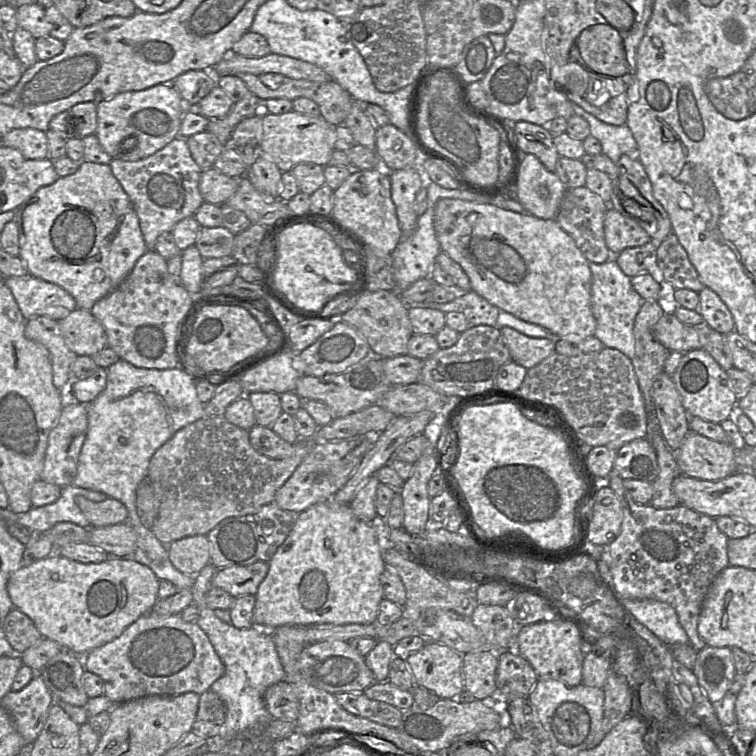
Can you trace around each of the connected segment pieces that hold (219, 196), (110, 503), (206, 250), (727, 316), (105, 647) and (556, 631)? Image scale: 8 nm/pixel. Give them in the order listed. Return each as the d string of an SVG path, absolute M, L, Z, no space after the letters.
M215 168L203 170L199 189L204 202L223 205L236 193L239 179L227 176Z
M77 496L75 503L88 520L90 527L103 527L123 523L127 519L127 509L122 502L107 498L95 502L84 496Z
M223 226L201 227L195 245L203 259L223 258L232 256L234 241L235 235Z
M704 287L699 293L698 312L704 321L717 332L728 335L735 330L733 316L717 293Z
M153 612L142 615L118 637L88 652L84 668L104 682L104 695L114 705L152 695L179 695L187 692L202 694L225 672L225 666L207 634L195 622L184 621L180 614L160 616Z
M550 616L544 621L529 624L517 629L515 650L533 667L539 679L553 679L569 687L582 683L582 666L586 654L586 643L580 637L576 626L570 621L553 619Z

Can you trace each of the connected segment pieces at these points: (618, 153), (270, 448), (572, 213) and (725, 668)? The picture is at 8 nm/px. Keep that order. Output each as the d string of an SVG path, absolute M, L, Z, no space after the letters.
M571 102L573 114L585 119L590 127L590 135L597 138L602 146L602 152L615 164L624 154L636 155L637 142L629 127L612 125L600 121L586 112L577 104Z
M256 424L249 430L249 441L258 453L272 459L290 457L295 451L295 445L280 438L271 427Z
M586 186L567 188L561 201L555 220L574 240L585 258L590 262L601 264L614 257L605 241L604 219L609 208L602 198Z
M706 646L697 652L692 671L710 702L718 702L728 693L736 674L731 648Z

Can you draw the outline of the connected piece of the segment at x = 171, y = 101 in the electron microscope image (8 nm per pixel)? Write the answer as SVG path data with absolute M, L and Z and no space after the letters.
M170 83L122 92L98 102L96 107L96 136L106 153L123 161L146 158L179 137L182 118L187 111L183 99Z

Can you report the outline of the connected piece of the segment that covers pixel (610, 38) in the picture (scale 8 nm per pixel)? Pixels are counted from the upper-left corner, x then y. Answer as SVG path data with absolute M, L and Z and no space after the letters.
M608 24L584 29L576 39L576 48L596 77L621 77L628 71L624 42Z

